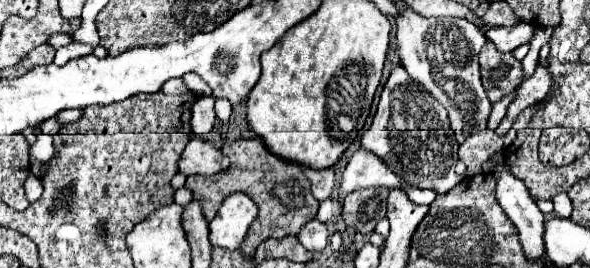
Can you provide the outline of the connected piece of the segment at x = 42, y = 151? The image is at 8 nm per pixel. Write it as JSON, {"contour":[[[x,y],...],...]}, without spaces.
{"contour":[[[38,126],[33,131],[36,135],[36,142],[30,146],[29,157],[32,162],[46,162],[54,158],[56,154],[52,148],[52,136],[44,136],[43,133],[37,135],[37,130],[40,130]]]}

